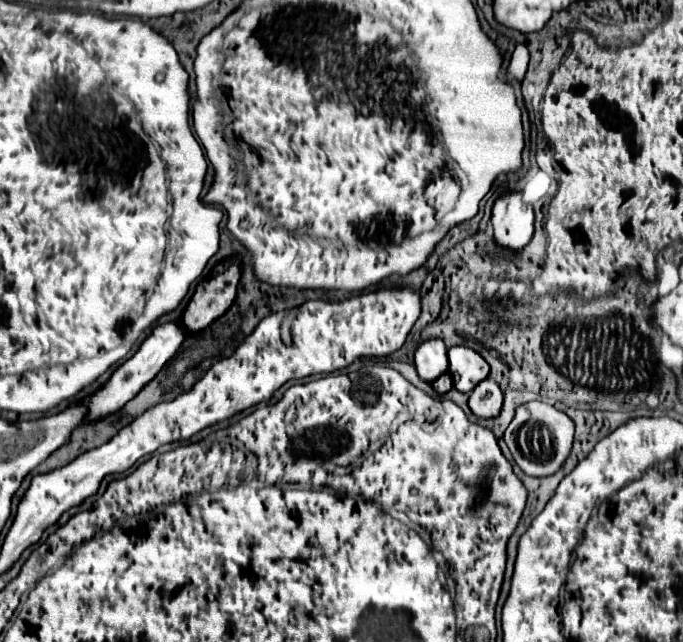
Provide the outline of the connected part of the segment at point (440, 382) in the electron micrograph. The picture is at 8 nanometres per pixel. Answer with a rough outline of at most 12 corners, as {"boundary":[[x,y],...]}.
{"boundary":[[448,372],[432,382],[432,388],[442,396],[452,388]]}

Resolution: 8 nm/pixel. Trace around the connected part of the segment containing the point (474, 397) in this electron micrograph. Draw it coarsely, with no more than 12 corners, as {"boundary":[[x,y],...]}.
{"boundary":[[486,378],[472,390],[468,406],[478,418],[496,418],[502,390]]}

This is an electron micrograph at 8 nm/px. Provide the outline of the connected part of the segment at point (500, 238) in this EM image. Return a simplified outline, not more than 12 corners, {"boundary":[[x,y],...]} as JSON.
{"boundary":[[518,192],[492,208],[494,240],[520,252],[534,234],[534,210]]}

